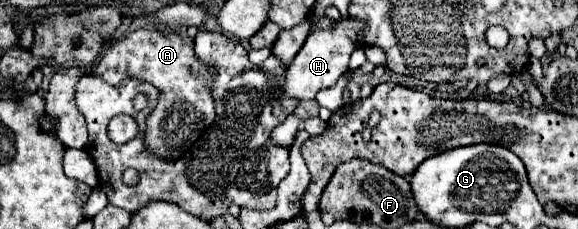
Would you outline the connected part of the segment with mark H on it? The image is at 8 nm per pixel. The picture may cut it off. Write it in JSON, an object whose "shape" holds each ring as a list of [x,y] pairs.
{"shape":[[[341,19],[337,23],[337,27],[331,29],[331,31],[313,31],[313,33],[309,33],[305,45],[295,55],[293,63],[289,63],[289,67],[285,69],[283,95],[303,103],[303,101],[315,99],[315,95],[321,89],[333,87],[337,83],[337,79],[347,71],[351,53],[359,47],[357,33],[361,31],[361,27],[363,27],[363,23],[357,21],[357,19]]]}

